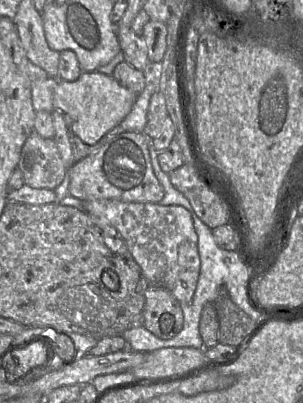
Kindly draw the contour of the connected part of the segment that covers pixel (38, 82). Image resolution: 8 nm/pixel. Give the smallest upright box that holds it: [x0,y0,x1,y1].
[27,63,58,113]

